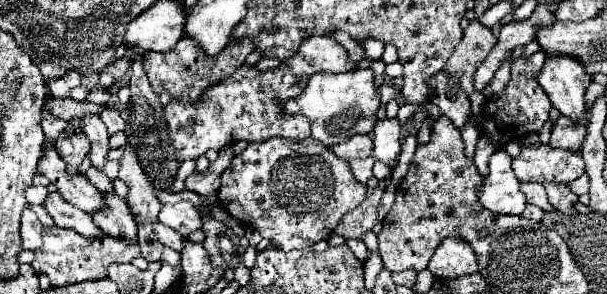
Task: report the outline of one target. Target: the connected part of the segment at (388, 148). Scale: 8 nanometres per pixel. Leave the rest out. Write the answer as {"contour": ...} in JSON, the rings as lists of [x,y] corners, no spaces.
{"contour":[[[378,119],[376,127],[372,131],[374,155],[376,155],[376,159],[384,161],[386,165],[400,151],[400,129],[402,129],[402,125],[398,123],[398,119]]]}

